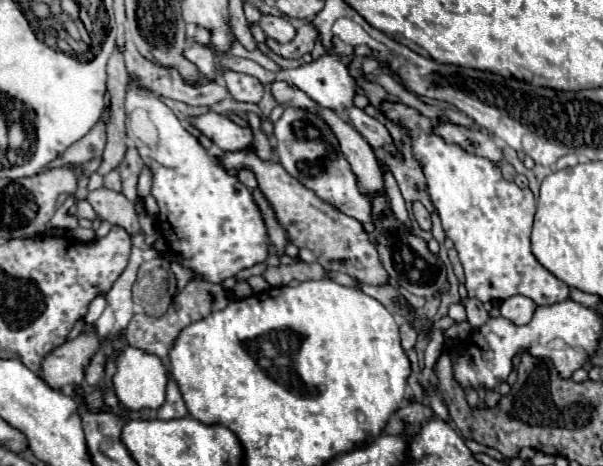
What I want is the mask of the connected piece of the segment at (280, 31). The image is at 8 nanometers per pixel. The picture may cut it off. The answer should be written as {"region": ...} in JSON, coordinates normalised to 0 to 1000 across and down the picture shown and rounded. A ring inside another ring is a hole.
{"region":[[[433,34],[430,43],[433,64],[443,82],[453,82],[466,94],[476,94],[489,77],[489,60],[476,39],[456,39],[456,34]]]}

